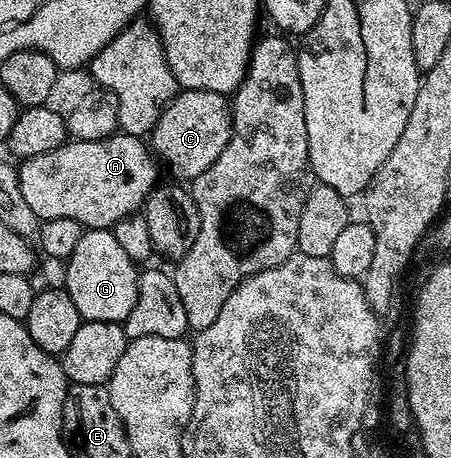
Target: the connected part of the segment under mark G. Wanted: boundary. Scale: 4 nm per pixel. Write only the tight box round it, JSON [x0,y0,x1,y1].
[62,230,138,324]

